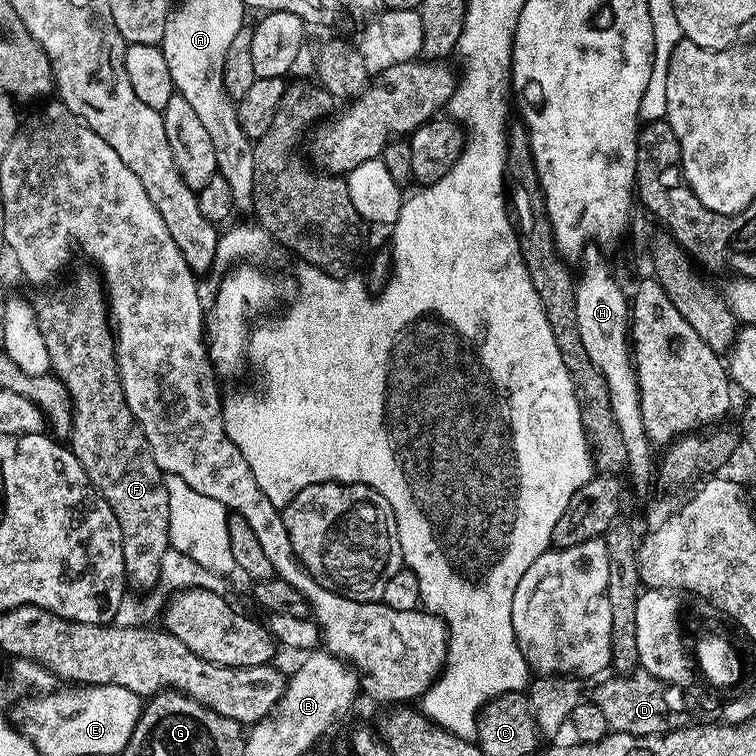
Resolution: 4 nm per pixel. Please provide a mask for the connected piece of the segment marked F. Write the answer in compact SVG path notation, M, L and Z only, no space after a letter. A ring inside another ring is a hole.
M84 272L72 285L68 288L65 296L60 296L57 300L36 300L34 307L36 309L36 321L42 330L42 338L46 338L46 350L50 350L50 358L52 359L52 372L60 377L60 380L66 386L66 390L72 395L72 435L70 437L70 447L72 453L78 458L78 462L82 466L82 470L86 470L86 474L90 478L90 482L100 492L102 499L110 506L110 510L114 510L114 518L118 518L118 526L122 530L122 554L124 555L124 578L129 589L135 590L137 593L147 593L150 588L159 582L160 563L162 556L170 547L168 541L168 527L172 524L172 504L168 501L168 488L164 485L166 481L165 473L160 471L158 462L154 462L154 454L148 445L146 434L140 428L140 423L134 418L134 414L130 410L130 406L126 406L124 401L124 391L122 390L122 382L120 381L120 371L116 369L116 341L114 339L114 328L110 323L110 309L106 299L106 288L100 280L92 272Z

